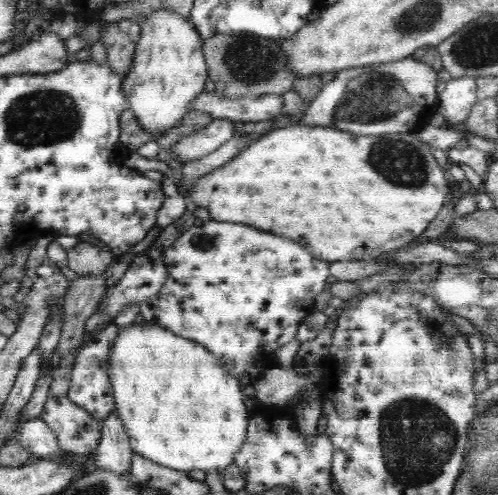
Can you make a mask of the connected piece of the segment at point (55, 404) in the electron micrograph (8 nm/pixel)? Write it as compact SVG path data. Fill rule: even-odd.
M67 396L48 397L39 418L50 427L61 449L77 458L91 458L103 436L102 422L93 419Z

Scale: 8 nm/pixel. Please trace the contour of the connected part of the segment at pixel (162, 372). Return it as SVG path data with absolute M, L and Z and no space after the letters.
M148 323L131 324L126 328L119 329L114 350L110 354L110 379L114 384L115 390L115 411L120 417L120 421L126 428L126 434L129 437L131 450L142 457L152 460L153 463L160 464L161 467L172 468L173 471L188 473L192 468L198 470L227 470L232 466L234 454L238 452L247 438L247 426L249 424L250 405L244 395L242 395L242 387L238 381L219 363L216 355L205 350L200 343L192 342L178 335L172 334L170 331L163 330L160 326L149 326Z

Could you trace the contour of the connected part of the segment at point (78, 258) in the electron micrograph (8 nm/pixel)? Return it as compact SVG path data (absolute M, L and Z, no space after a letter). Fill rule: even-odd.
M80 240L74 248L67 250L66 265L80 277L102 276L116 259L112 252Z

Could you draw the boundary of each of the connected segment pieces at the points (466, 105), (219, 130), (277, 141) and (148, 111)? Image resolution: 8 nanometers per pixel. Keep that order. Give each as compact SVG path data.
M463 76L445 82L444 90L439 94L439 112L442 113L450 125L461 125L468 117L472 106L478 97L476 79Z
M213 118L213 121L202 128L194 134L189 134L188 136L180 138L178 142L170 146L174 154L177 154L177 158L183 160L183 166L187 162L192 162L193 160L198 160L202 155L210 154L214 152L219 146L226 145L230 143L231 138L236 135L236 121L226 119L226 118Z
M297 123L284 128L271 129L258 140L248 144L246 148L242 149L231 161L223 164L218 170L212 170L210 174L202 176L198 180L196 200L200 204L210 206L210 218L214 220L222 223L242 223L245 226L250 224L254 228L262 228L262 230L268 230L272 234L290 238L290 240L302 244L304 248L308 248L312 255L320 260L329 263L340 261L371 262L380 254L402 248L414 239L424 236L428 225L436 218L440 209L448 201L451 192L452 185L448 171L440 166L434 154L430 151L428 143L420 140L416 136L416 132L396 133L390 136L362 136L347 133L334 127Z
M174 9L150 14L150 18L140 25L136 56L123 78L121 88L143 130L162 134L178 124L194 98L204 91L204 83L209 77L206 58L203 56L204 41L196 32L194 23L190 24Z

